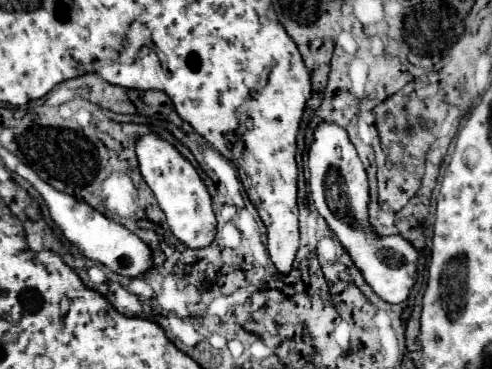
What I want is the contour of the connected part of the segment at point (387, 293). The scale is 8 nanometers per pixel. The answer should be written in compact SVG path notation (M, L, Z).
M322 122L316 128L314 144L308 152L310 166L310 194L316 210L328 222L330 230L344 246L354 266L360 270L370 288L388 304L400 304L408 298L416 280L418 252L402 236L378 236L368 220L368 176L356 154L356 148L348 140L344 128L332 122Z

